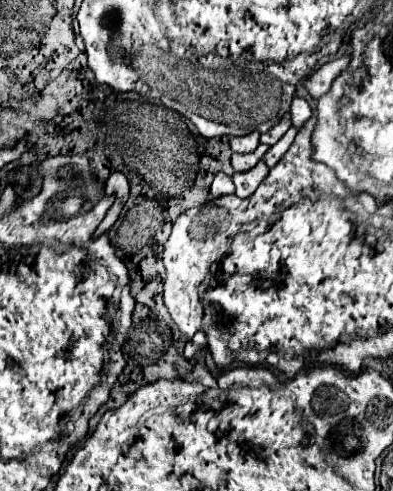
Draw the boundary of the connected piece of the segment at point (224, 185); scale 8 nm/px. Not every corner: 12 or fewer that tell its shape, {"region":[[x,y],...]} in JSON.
{"region":[[217,174],[211,196],[221,198],[235,192],[227,174]]}

